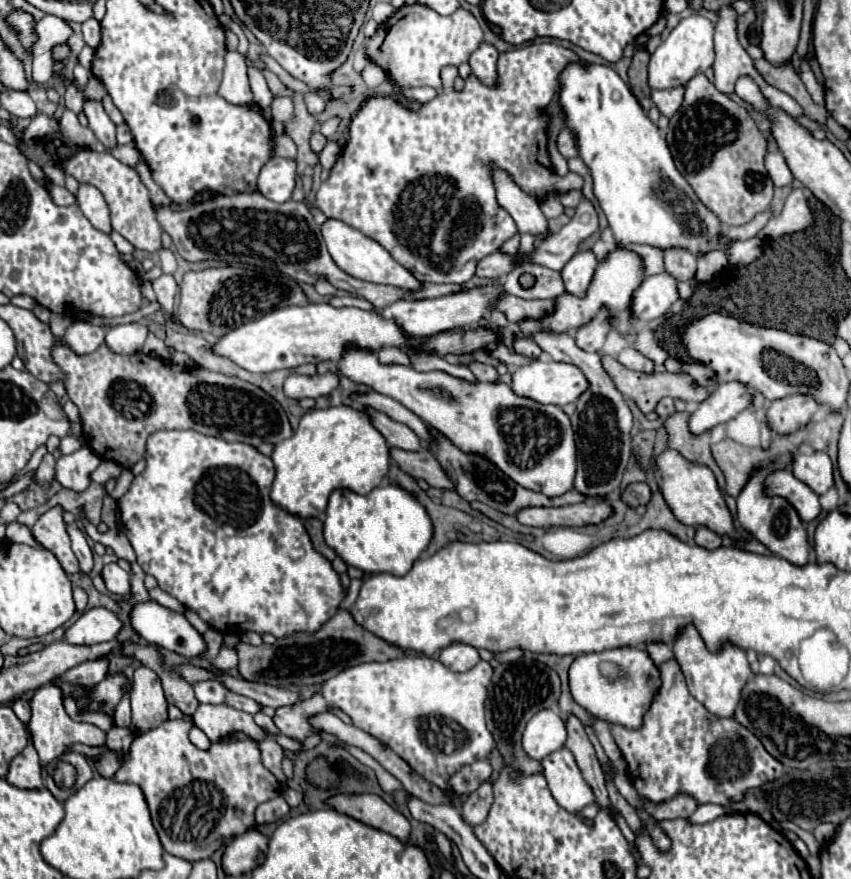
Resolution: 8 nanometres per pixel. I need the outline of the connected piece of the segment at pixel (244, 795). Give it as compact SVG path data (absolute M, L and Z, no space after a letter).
M184 717L136 735L112 781L136 783L142 789L166 853L200 861L208 859L222 843L248 831L254 825L256 807L278 797L280 783L262 765L258 741L228 735L202 751L188 739L190 727L192 717Z

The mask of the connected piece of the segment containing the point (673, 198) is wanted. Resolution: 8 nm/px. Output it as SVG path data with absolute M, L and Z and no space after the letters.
M572 63L560 75L560 103L566 113L568 127L576 133L580 157L588 165L594 179L594 195L600 201L600 207L614 231L618 245L644 243L658 247L662 251L678 247L688 249L692 255L700 257L710 251L724 251L732 265L748 265L762 253L762 241L754 237L754 241L730 241L726 237L726 229L720 219L700 203L694 189L674 167L670 149L662 139L658 127L648 119L642 111L638 99L632 95L630 87L620 79L620 75L608 65L590 65L590 63Z

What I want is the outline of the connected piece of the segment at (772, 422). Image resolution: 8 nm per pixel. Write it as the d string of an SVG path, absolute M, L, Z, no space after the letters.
M788 395L784 399L772 401L766 409L766 423L778 435L790 435L804 427L816 413L818 405L808 395Z

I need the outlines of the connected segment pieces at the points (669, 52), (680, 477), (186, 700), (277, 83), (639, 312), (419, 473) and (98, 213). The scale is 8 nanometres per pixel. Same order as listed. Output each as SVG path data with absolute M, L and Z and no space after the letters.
M690 15L682 19L666 41L660 43L660 47L652 53L650 65L648 65L648 85L650 89L670 89L670 87L682 87L686 85L694 75L704 73L714 63L714 23L704 15Z
M664 449L658 457L652 457L652 461L662 477L660 491L678 521L682 521L684 525L704 525L718 535L730 535L732 539L740 539L742 531L734 527L734 519L716 485L716 477L708 467L688 461L674 449Z
M162 673L162 687L166 701L180 707L186 715L192 715L198 707L198 701L192 693L192 687L186 685L186 681L178 673Z
M262 71L262 73L264 73L264 77L266 77L274 99L276 99L276 97L292 97L292 91L280 81L277 75L274 75L272 71Z
M668 273L646 277L632 293L632 317L640 323L658 319L678 299L676 279Z
M390 447L390 457L396 461L396 465L408 473L414 479L424 479L430 487L438 489L454 489L452 481L448 481L448 475L440 469L440 463L428 449L420 451L404 451Z
M80 185L78 191L78 207L82 209L84 217L102 233L110 233L110 209L102 197L102 193L92 185Z

